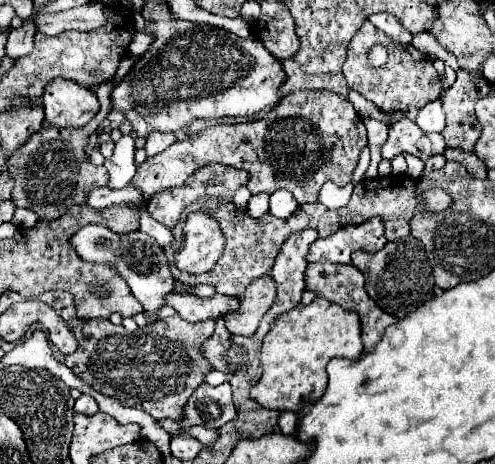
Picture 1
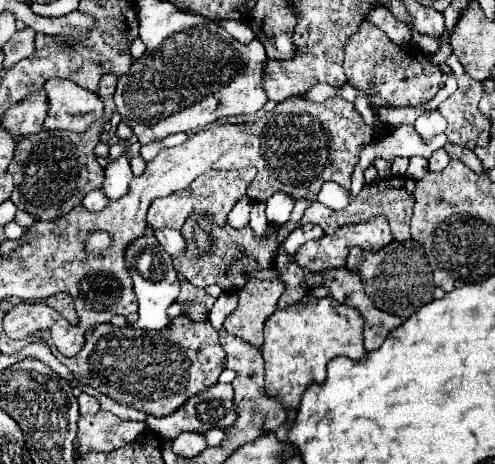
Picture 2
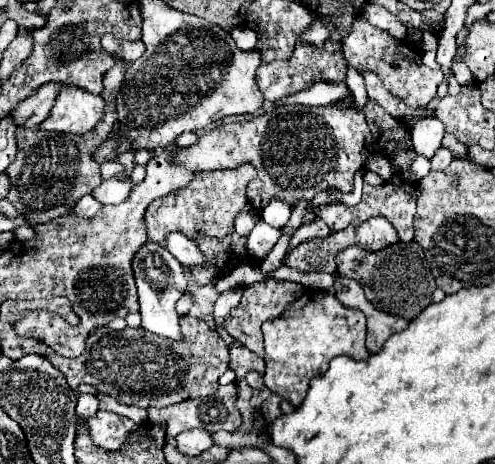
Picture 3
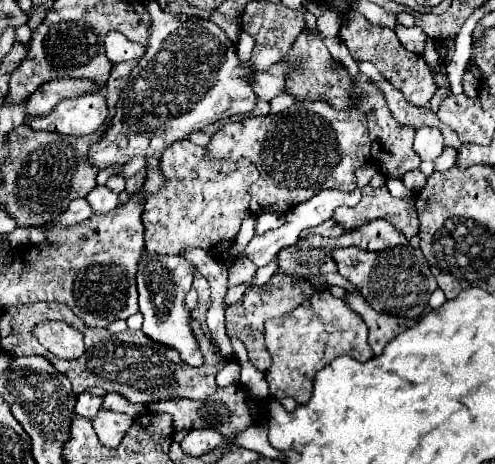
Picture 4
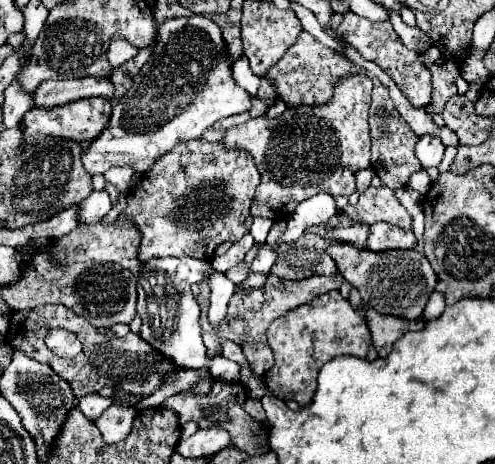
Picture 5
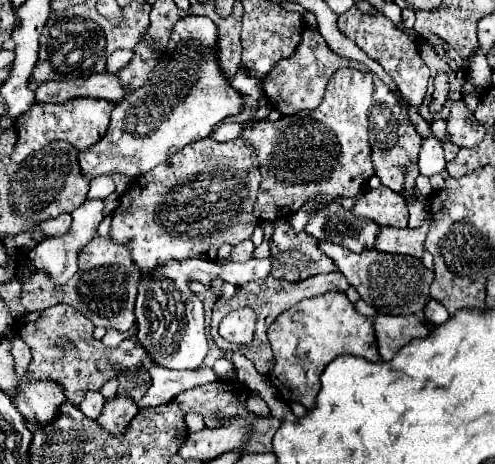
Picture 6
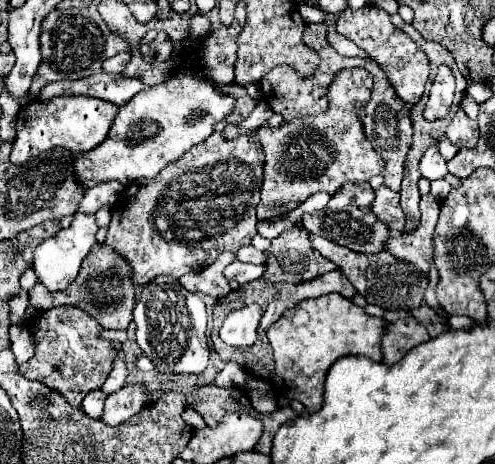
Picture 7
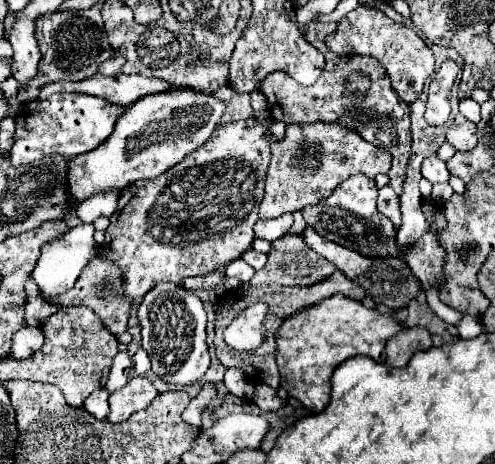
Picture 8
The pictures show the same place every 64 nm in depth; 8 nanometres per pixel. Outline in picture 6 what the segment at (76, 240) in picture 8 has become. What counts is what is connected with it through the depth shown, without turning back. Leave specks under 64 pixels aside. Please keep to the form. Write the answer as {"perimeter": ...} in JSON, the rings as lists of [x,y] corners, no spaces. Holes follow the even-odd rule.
{"perimeter":[[[86,200],[80,208],[76,208],[72,212],[72,226],[70,226],[70,230],[64,236],[46,238],[44,242],[40,242],[32,250],[32,264],[36,266],[36,270],[44,272],[56,286],[66,284],[76,274],[80,248],[84,248],[94,238],[94,234],[98,230],[98,224],[102,220],[102,208],[104,208],[104,200]]]}

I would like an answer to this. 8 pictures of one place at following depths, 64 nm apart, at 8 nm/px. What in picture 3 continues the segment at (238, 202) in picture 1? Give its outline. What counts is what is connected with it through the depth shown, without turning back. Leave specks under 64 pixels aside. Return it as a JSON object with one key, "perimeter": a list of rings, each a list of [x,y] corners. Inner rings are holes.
{"perimeter":[[[246,206],[244,212],[240,212],[238,216],[240,216],[240,218],[236,218],[236,226],[234,226],[234,230],[236,230],[238,234],[242,234],[242,238],[246,238],[246,236],[252,232],[252,228],[256,226],[256,222],[258,222],[256,212],[252,212],[252,208]]]}

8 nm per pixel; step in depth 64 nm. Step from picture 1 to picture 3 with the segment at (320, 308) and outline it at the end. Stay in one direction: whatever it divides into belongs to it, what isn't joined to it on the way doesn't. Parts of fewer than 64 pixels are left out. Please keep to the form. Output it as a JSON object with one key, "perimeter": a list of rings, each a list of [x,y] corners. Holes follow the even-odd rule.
{"perimeter":[[[310,290],[306,296],[300,298],[300,302],[296,300],[288,312],[284,312],[282,316],[278,316],[274,320],[268,320],[262,326],[262,332],[264,332],[264,350],[266,350],[266,372],[264,372],[266,388],[272,394],[290,400],[294,406],[300,406],[304,402],[304,396],[308,394],[308,388],[310,388],[310,380],[314,376],[326,372],[332,358],[344,354],[354,360],[366,360],[370,356],[370,352],[364,344],[364,340],[366,340],[364,314],[360,310],[346,308],[344,304],[340,304],[336,300],[336,296],[326,294],[324,290]]]}

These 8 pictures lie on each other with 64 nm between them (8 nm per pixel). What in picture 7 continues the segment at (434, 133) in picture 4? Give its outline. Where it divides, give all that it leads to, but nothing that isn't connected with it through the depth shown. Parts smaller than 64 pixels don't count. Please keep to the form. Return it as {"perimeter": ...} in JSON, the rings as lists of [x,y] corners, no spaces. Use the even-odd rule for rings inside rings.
{"perimeter":[[[428,148],[420,160],[420,172],[426,180],[438,180],[448,174],[446,160],[440,156],[438,148]]]}

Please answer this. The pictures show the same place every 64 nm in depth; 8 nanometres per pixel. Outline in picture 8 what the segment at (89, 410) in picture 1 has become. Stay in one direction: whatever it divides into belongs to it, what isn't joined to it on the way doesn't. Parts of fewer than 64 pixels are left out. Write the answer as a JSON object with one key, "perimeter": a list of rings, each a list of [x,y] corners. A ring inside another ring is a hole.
{"perimeter":[[[100,388],[96,392],[92,392],[86,400],[84,400],[84,408],[96,416],[96,418],[106,418],[108,416],[108,396],[110,392],[106,388]]]}

